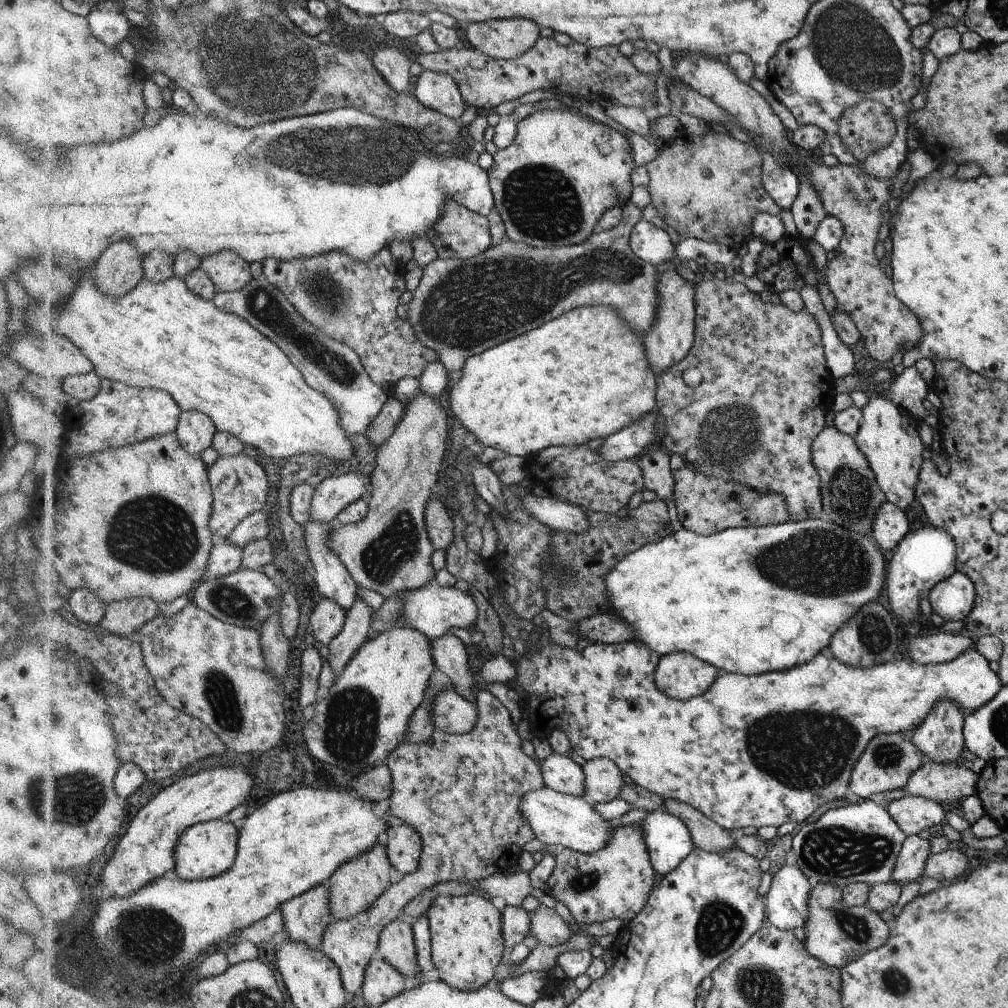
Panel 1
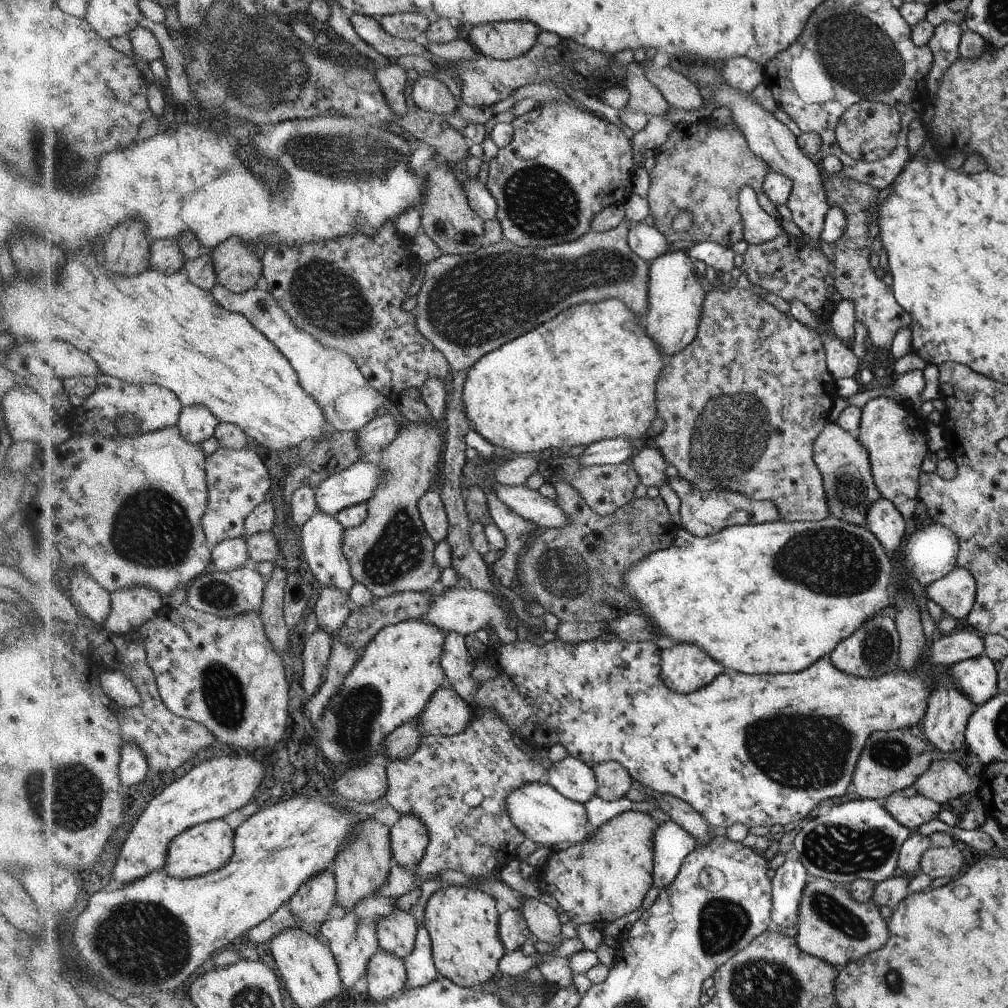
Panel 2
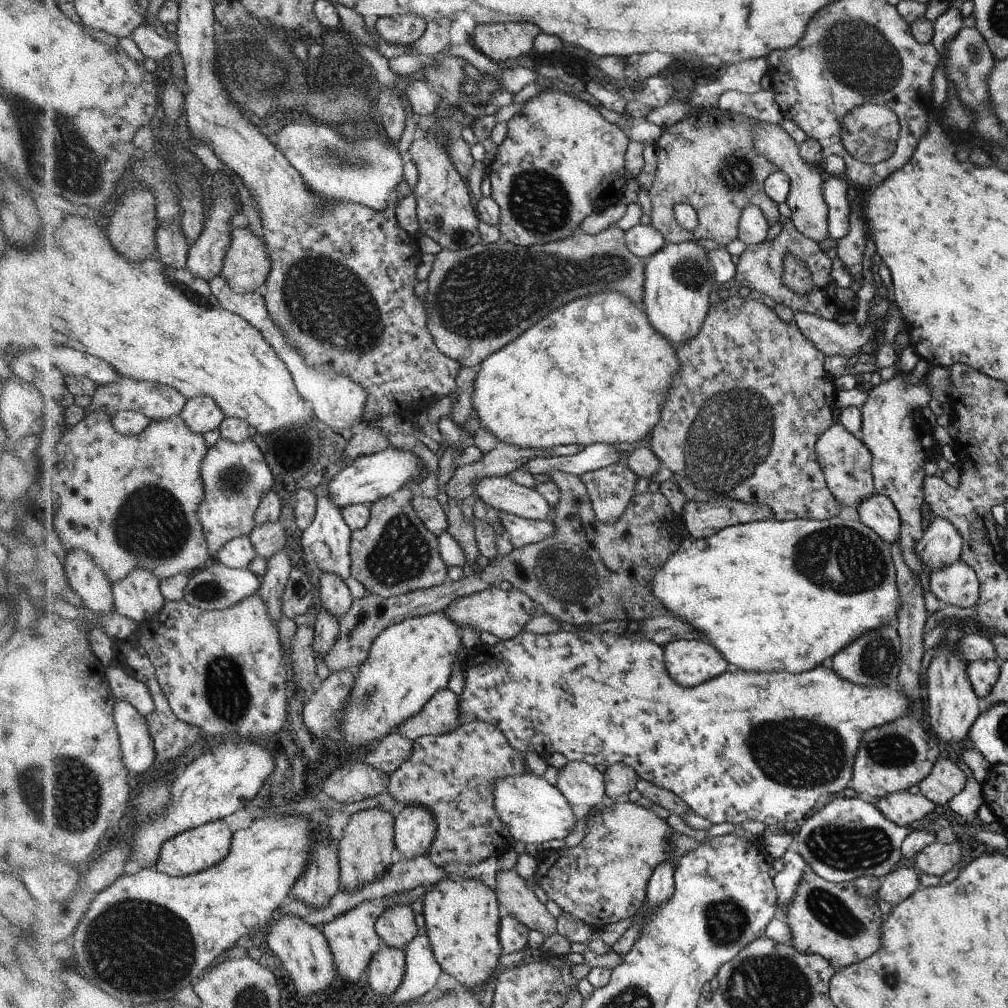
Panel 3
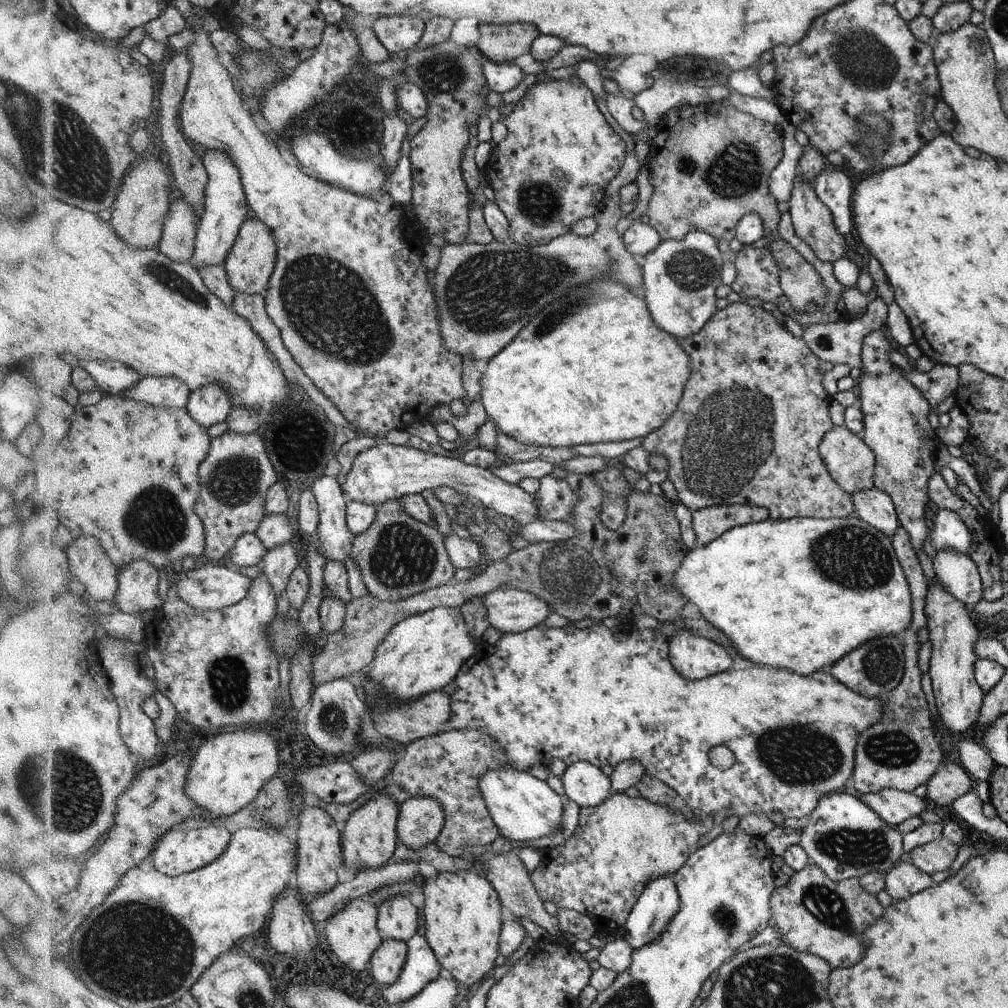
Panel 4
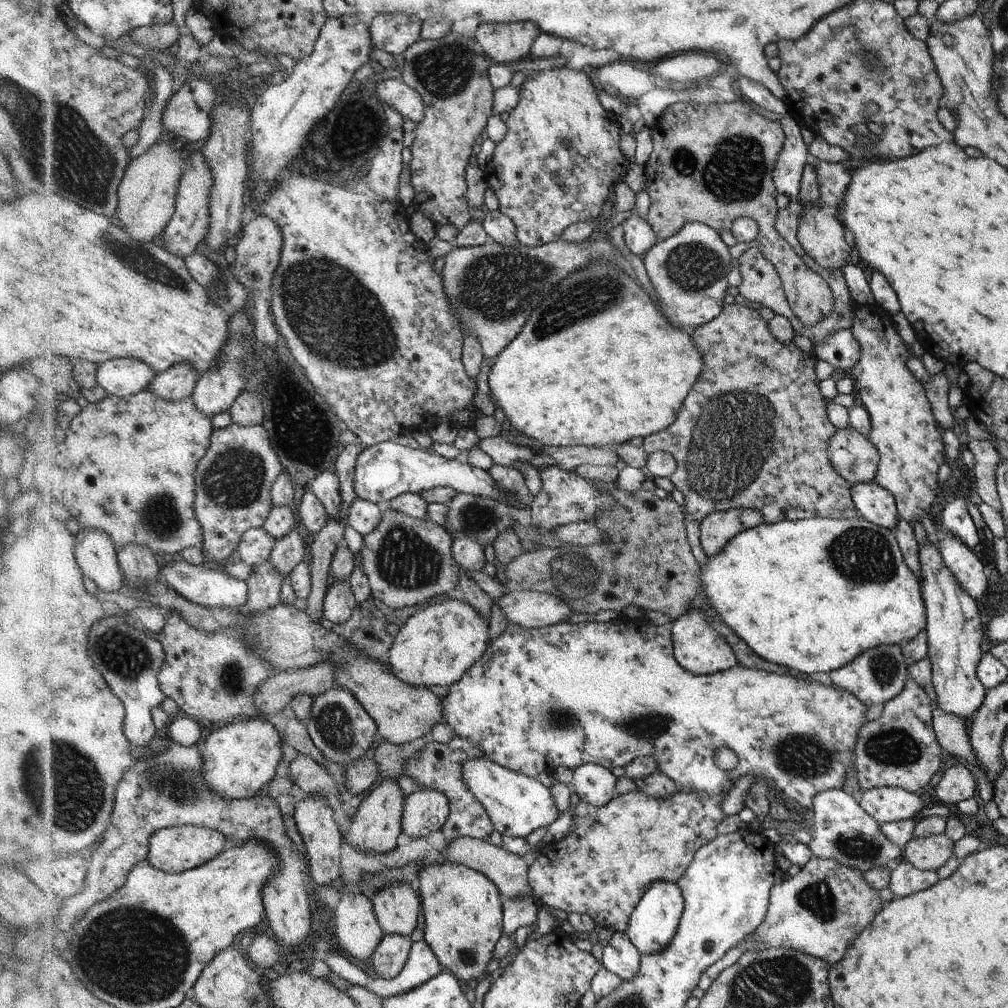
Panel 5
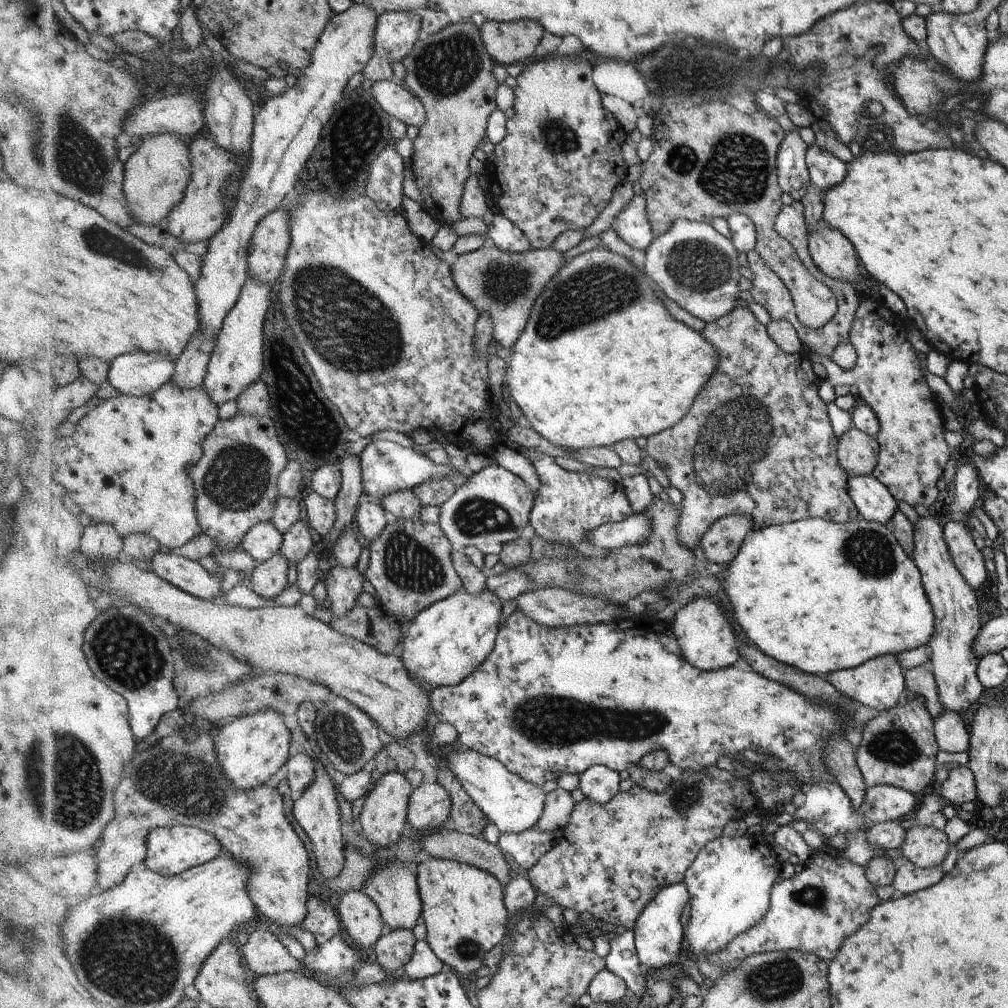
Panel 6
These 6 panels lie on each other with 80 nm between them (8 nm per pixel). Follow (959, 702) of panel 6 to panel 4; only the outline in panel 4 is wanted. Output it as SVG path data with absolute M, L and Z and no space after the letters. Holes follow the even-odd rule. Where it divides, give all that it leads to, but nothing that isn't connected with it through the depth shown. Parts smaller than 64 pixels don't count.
M934 581L927 588L927 602L925 612L927 615L927 629L930 632L930 644L932 644L931 658L929 661L929 674L932 679L932 690L934 692L935 704L938 712L938 722L946 733L962 734L971 726L976 726L982 713L983 699L985 692L980 688L979 682L975 679L976 640L980 637L976 624L970 618L971 608L964 606L963 602L956 600L952 594L944 590Z

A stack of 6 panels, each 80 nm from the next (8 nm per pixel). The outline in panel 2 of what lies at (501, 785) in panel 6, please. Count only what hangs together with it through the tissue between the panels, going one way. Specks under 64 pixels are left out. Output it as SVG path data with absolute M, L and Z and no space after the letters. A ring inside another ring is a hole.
M530 782L518 790L512 790L512 794L508 794L506 806L516 828L524 832L526 839L529 838L532 842L551 848L564 842L584 844L590 840L590 836L594 836L595 830L588 822L584 804L573 802L547 782Z

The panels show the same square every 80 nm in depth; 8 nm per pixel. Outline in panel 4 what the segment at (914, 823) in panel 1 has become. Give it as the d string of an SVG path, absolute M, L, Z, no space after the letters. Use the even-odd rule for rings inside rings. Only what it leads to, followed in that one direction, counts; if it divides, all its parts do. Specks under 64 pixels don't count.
M886 789L874 794L863 794L860 799L892 827L910 818L920 817L926 809L922 793L912 791Z

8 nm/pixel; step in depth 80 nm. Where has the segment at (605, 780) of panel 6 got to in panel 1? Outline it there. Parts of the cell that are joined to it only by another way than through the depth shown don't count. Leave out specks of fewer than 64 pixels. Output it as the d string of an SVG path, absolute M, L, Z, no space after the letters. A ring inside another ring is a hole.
M553 753L540 763L546 788L563 794L584 795L584 790L586 790L584 772L574 760L568 756Z

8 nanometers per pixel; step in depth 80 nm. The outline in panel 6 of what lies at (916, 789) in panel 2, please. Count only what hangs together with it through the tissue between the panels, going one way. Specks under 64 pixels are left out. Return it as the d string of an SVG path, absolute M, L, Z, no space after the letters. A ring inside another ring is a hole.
M960 765L951 770L946 781L936 787L948 804L972 803L978 794L974 772L967 765Z

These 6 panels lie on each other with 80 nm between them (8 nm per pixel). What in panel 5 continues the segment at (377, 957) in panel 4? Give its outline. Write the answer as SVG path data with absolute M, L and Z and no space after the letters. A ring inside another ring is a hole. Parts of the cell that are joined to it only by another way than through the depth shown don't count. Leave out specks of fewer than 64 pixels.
M385 934L370 960L377 978L399 977L404 966L407 965L413 944L409 936Z

